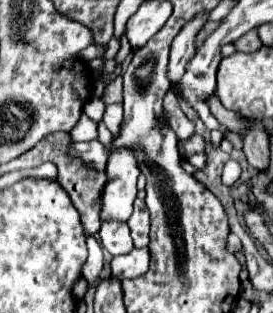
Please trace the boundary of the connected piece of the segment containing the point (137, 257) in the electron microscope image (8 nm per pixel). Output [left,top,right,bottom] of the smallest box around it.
[111,249,149,279]

